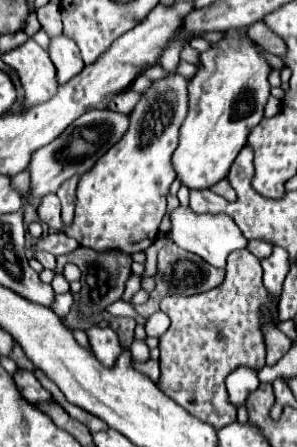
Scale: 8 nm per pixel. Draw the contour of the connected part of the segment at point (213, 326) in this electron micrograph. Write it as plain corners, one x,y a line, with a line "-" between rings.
247,248
229,254
225,280
219,288
193,296
163,298
161,310
171,318
171,326
159,338
159,388
195,418
215,428
235,422
237,410
227,400
225,378
239,366
253,370
265,366
265,342
259,322
261,306
269,308
269,296
261,282
261,264

